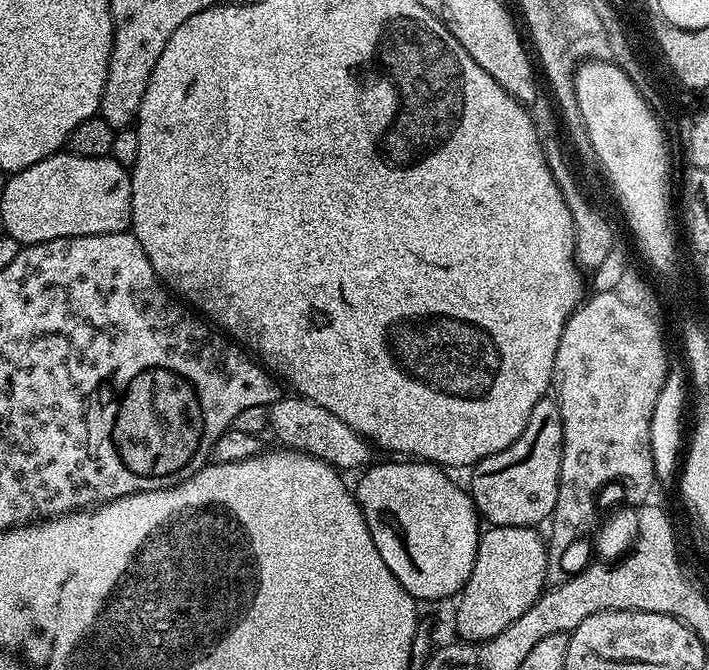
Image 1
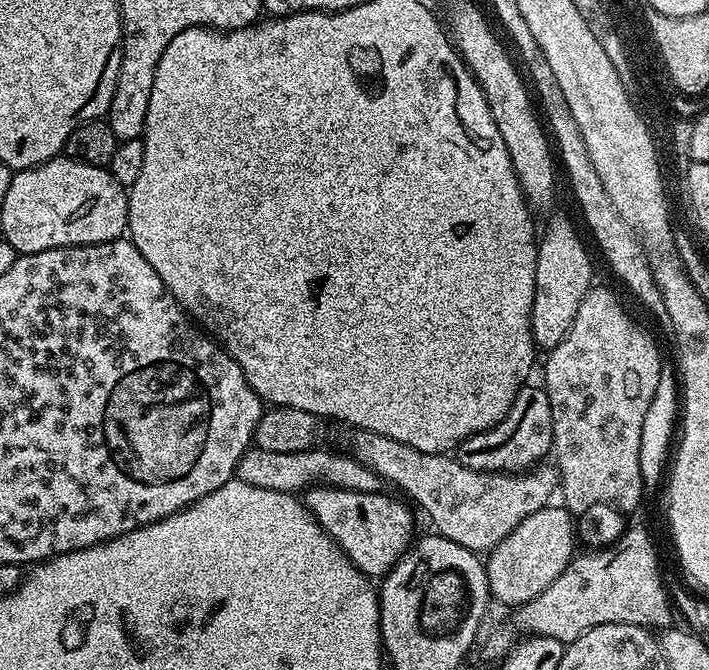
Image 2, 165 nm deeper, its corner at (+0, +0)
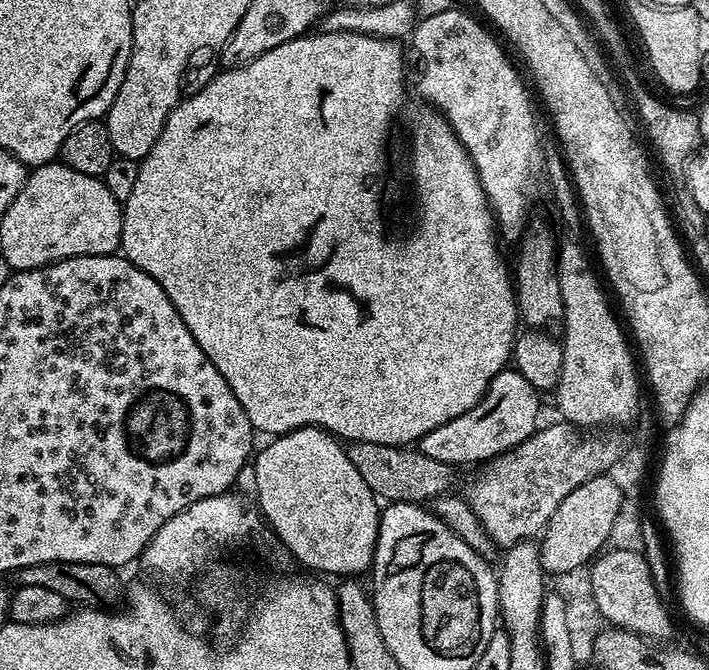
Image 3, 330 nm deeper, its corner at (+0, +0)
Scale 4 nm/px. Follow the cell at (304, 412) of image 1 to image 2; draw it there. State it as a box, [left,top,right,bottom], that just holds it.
[350,431,558,554]

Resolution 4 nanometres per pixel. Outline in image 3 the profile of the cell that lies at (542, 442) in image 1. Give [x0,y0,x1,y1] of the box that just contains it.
[418,370,541,466]

